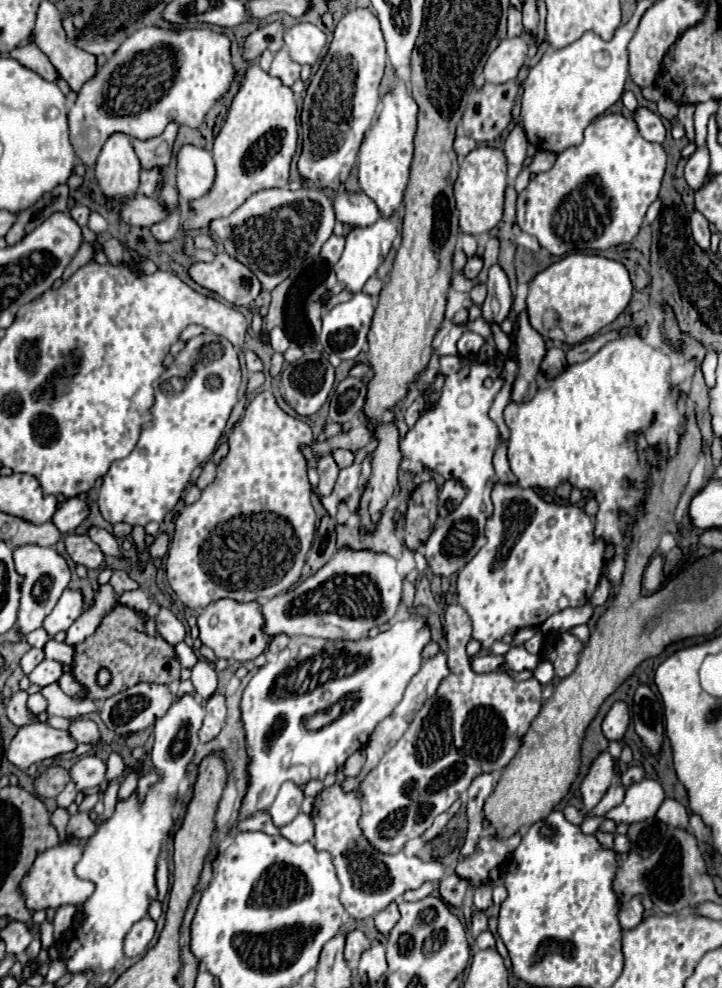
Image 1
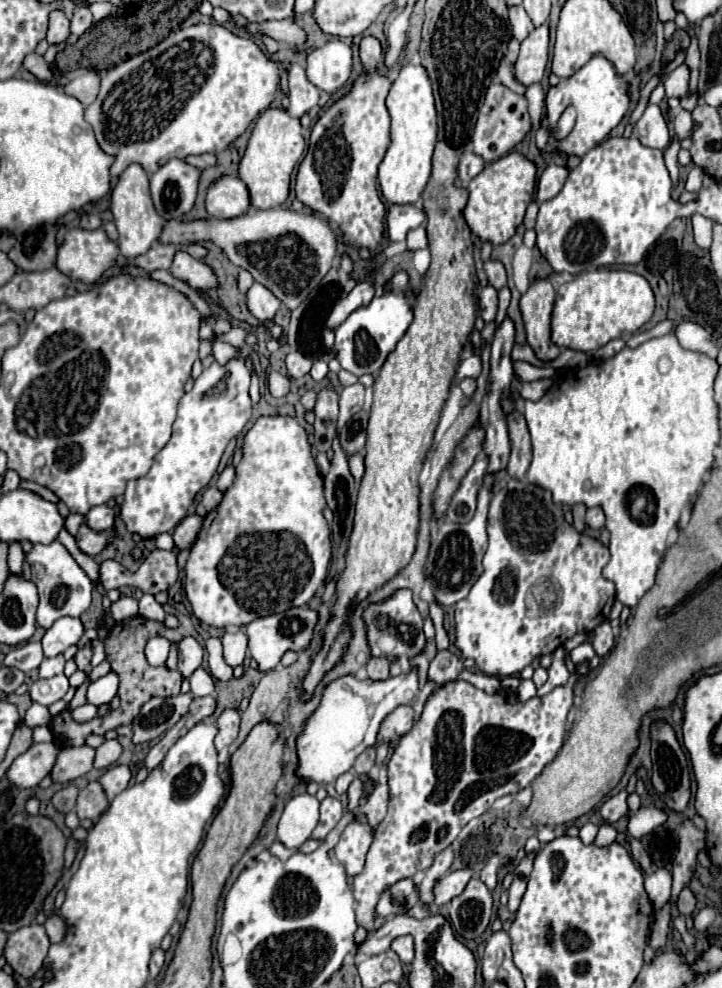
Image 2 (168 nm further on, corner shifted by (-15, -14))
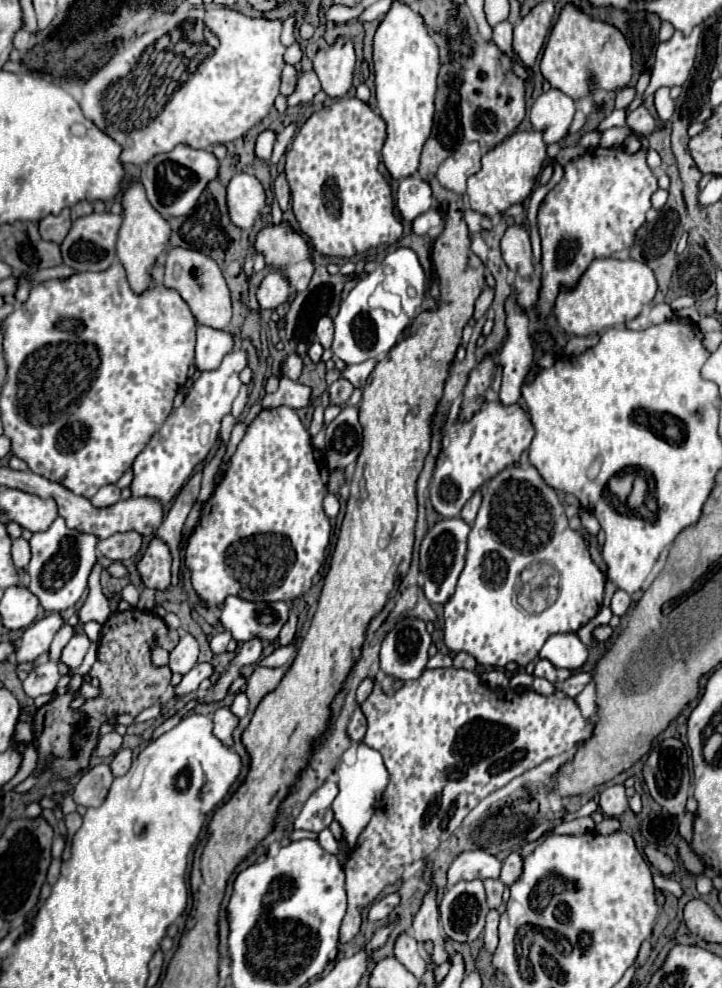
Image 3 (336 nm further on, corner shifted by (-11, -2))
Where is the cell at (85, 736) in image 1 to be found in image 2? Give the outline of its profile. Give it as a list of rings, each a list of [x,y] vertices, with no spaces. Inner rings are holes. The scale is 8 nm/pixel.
[[[107,739],[95,749],[95,769],[107,769],[121,755],[121,745],[117,739]]]

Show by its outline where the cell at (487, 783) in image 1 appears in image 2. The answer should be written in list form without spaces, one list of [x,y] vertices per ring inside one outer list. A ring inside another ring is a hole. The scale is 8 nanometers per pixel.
[[[473,877],[465,891],[449,903],[449,919],[455,933],[463,939],[477,939],[493,917],[491,891],[479,877]]]

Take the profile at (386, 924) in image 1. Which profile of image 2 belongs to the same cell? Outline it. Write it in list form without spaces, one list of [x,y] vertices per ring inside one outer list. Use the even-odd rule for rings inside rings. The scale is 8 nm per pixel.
[[[403,935],[403,937],[393,939],[391,949],[399,955],[399,959],[403,963],[407,963],[407,965],[411,963],[411,959],[413,959],[413,939],[411,939],[411,935]]]

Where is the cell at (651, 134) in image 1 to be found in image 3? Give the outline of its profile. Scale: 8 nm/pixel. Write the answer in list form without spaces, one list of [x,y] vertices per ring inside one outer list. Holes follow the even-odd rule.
[[[641,105],[627,115],[627,127],[631,127],[633,131],[639,131],[643,135],[649,135],[655,129],[655,117]]]

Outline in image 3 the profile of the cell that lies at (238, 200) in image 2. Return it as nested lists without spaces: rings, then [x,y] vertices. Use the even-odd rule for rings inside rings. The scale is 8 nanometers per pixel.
[[[239,173],[231,179],[227,187],[227,207],[231,221],[237,227],[251,229],[265,205],[267,205],[265,189],[257,177]]]

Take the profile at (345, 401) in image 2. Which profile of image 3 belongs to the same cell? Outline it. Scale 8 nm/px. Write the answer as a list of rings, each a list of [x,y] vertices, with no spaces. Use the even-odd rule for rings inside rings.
[[[367,359],[367,361],[359,363],[359,365],[347,367],[341,375],[343,375],[345,379],[351,379],[351,383],[353,383],[355,387],[363,387],[365,381],[367,381],[367,377],[369,377],[369,373],[371,373],[373,367],[375,367],[375,363],[377,363],[375,359]]]

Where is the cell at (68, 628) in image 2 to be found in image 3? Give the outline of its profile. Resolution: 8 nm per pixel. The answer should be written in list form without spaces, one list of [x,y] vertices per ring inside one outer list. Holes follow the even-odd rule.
[[[51,613],[47,617],[43,617],[41,621],[35,621],[33,625],[29,625],[21,637],[17,637],[13,641],[13,663],[29,663],[35,661],[41,653],[49,651],[49,645],[55,637],[55,631],[59,631],[59,627],[65,621],[61,619],[59,613]]]

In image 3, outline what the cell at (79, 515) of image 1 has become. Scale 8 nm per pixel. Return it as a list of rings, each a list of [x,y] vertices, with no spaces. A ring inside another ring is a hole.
[[[105,485],[97,491],[97,495],[91,499],[95,507],[109,507],[115,505],[121,499],[121,489],[117,485]]]

